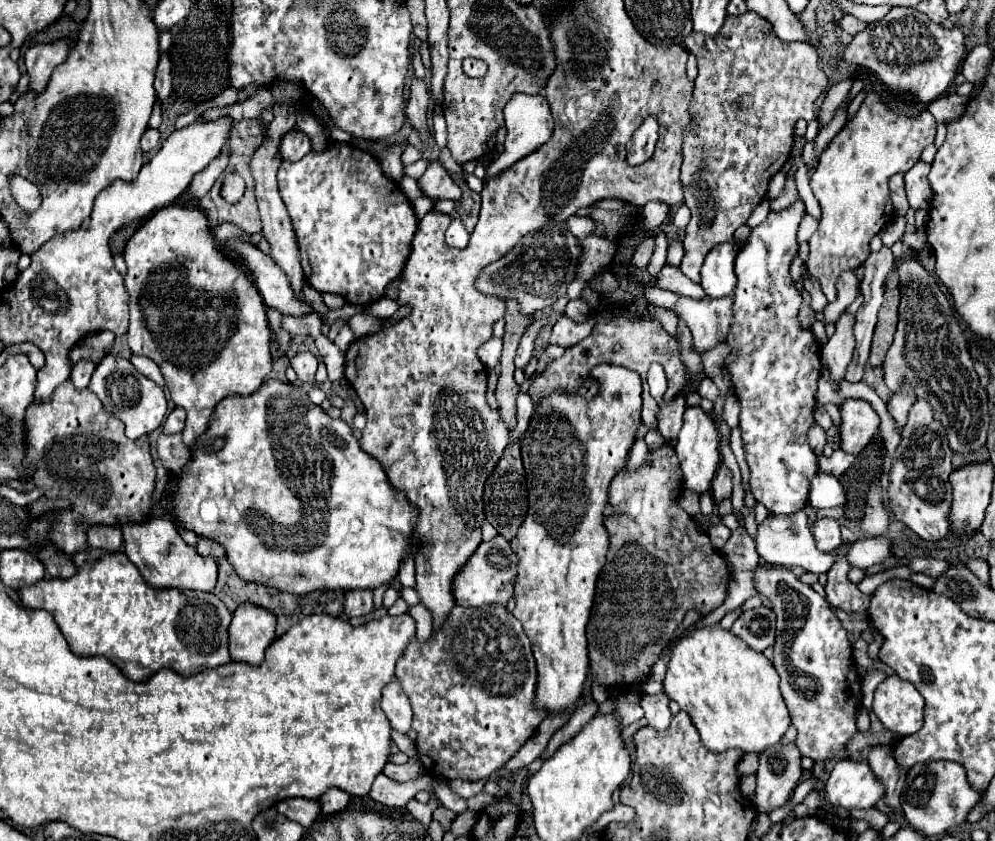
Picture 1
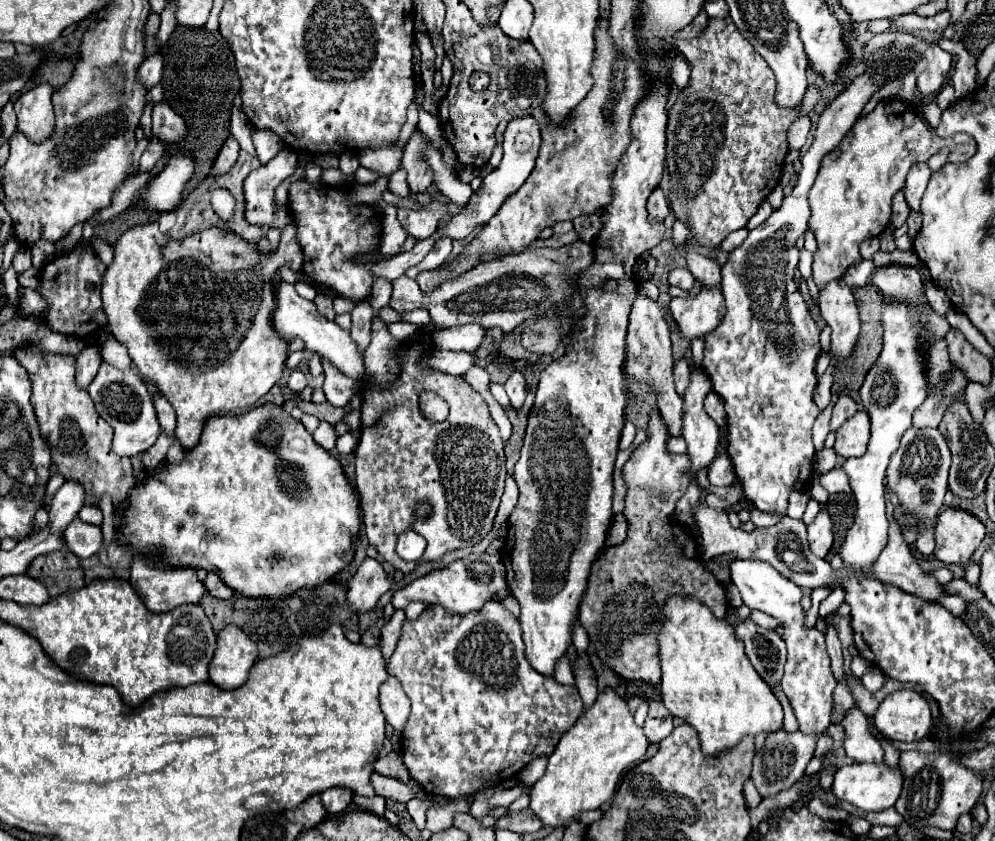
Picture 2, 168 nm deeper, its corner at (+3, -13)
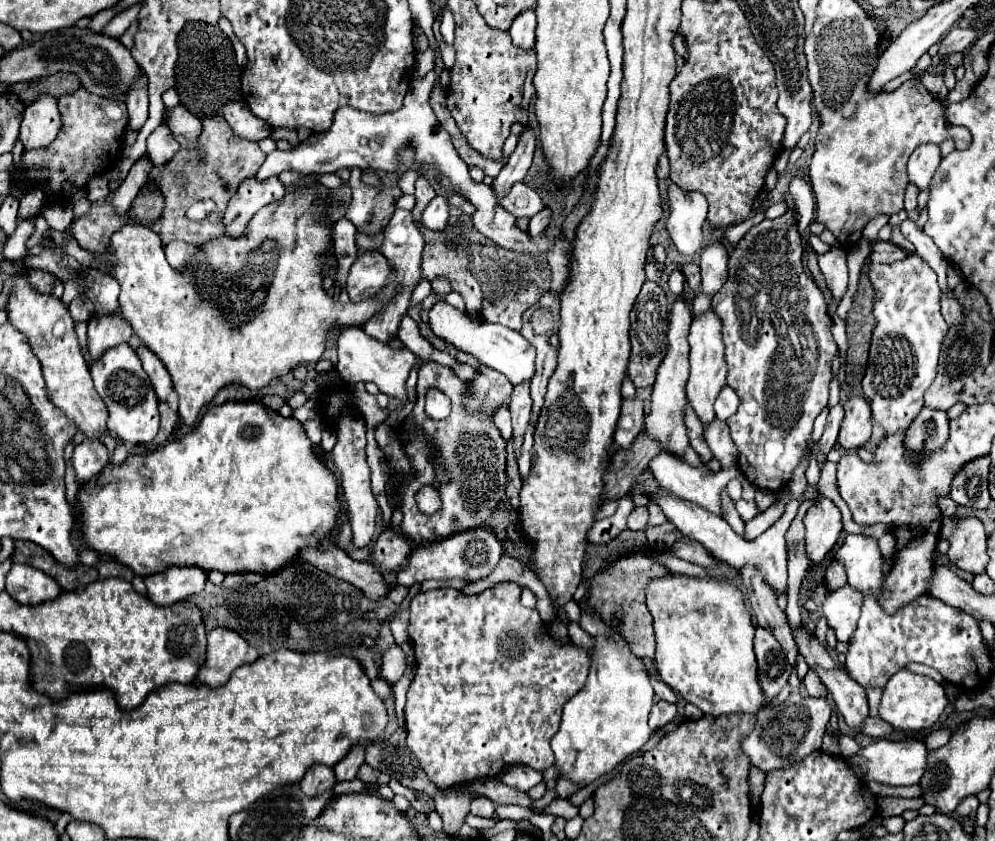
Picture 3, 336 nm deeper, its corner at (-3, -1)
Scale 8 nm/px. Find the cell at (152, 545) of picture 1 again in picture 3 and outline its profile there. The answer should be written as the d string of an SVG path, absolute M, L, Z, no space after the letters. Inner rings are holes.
M174 566L166 572L144 578L148 594L158 606L172 606L174 602L186 600L192 594L200 594L204 590L204 582L206 572L196 566Z

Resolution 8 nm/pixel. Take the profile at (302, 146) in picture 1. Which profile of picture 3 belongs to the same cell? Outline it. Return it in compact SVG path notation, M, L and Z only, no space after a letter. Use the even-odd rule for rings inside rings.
M254 178L244 180L224 212L224 236L240 238L250 218L260 208L282 200L284 192L286 188L280 180L266 180L266 184L254 184Z

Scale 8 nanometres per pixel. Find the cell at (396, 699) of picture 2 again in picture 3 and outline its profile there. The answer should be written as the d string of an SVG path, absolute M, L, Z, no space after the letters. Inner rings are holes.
M398 644L388 648L382 656L382 674L388 682L398 682L406 670L406 656Z

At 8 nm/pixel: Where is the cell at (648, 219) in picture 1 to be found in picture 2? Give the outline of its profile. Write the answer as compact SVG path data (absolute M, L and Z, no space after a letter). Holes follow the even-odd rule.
M656 188L656 190L650 194L650 198L648 198L648 218L650 218L652 222L656 220L656 224L662 224L668 214L670 214L668 202L666 202L662 190Z

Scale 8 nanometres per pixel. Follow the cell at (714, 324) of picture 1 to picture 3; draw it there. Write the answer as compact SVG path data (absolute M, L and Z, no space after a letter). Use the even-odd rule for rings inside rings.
M720 240L708 242L700 254L702 270L702 290L706 294L716 294L728 278L728 252Z

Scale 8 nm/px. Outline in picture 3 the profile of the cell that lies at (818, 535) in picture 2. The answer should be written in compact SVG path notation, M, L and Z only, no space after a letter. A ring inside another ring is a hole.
M818 496L804 516L806 526L806 552L814 564L822 564L826 554L834 548L840 532L840 510L832 500Z

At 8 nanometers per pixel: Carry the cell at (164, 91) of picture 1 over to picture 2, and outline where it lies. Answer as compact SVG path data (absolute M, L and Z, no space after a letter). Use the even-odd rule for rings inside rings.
M164 100L156 102L152 108L152 132L156 138L170 144L178 144L188 136L184 120Z

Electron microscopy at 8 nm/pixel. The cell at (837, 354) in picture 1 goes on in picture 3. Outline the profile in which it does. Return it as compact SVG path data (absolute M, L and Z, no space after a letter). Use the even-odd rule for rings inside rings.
M830 248L826 254L818 256L820 270L826 278L826 284L836 302L842 300L846 286L848 286L848 266L846 266L846 252L842 248Z

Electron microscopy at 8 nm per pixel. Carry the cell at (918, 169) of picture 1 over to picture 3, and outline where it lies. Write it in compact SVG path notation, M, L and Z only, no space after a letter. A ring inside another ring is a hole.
M922 144L916 148L916 152L908 160L908 176L910 182L918 184L920 190L926 190L938 170L938 164L942 160L940 148L936 144Z

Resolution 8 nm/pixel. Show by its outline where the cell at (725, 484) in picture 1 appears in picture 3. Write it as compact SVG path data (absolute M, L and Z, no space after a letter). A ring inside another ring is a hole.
M712 420L710 424L706 424L704 438L706 438L710 450L714 452L714 456L722 462L722 468L736 464L738 450L736 450L736 444L730 440L730 430L726 428L726 422Z

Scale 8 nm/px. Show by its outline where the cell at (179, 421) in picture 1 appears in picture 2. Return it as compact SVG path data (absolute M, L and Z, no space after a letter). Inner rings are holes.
M156 396L154 398L154 406L156 406L156 412L158 412L158 422L162 426L162 430L170 436L174 436L176 432L176 412L174 408L170 408L168 400L164 400L164 396Z

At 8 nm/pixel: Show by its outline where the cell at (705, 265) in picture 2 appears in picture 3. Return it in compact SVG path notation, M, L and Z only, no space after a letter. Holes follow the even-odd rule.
M668 182L668 220L666 228L682 254L702 250L702 224L708 214L706 198L700 192L684 192L674 182Z

